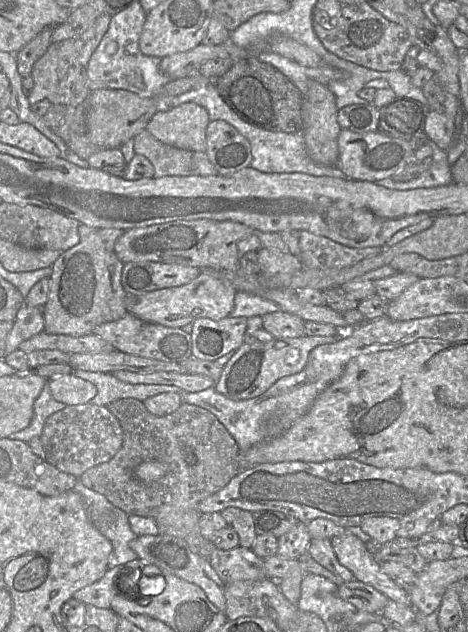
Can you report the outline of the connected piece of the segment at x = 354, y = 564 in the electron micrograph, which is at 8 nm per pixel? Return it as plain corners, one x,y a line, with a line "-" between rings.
347,532
343,535
334,536
330,540
338,561
353,573
356,580
374,587
389,598
389,600
412,607
409,593
381,570
381,564
374,556
372,549
360,538

